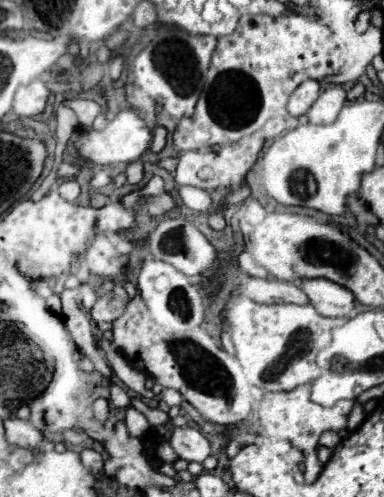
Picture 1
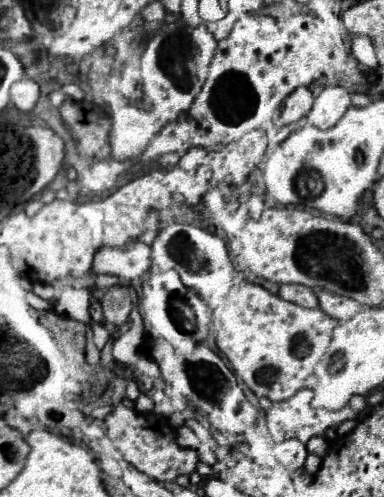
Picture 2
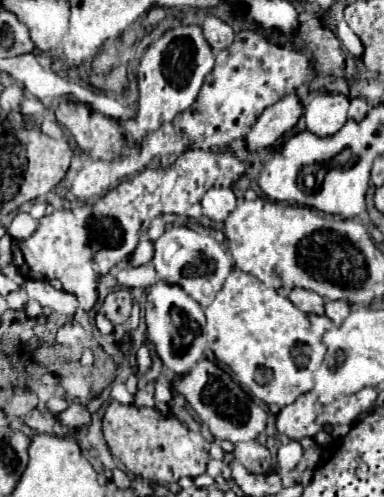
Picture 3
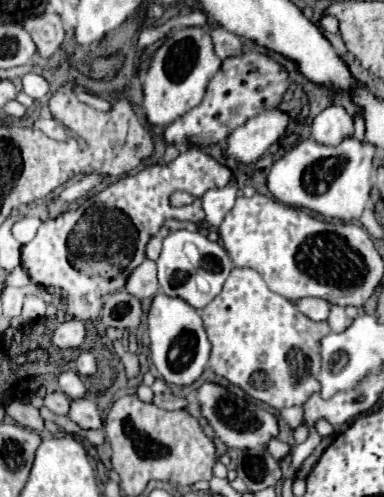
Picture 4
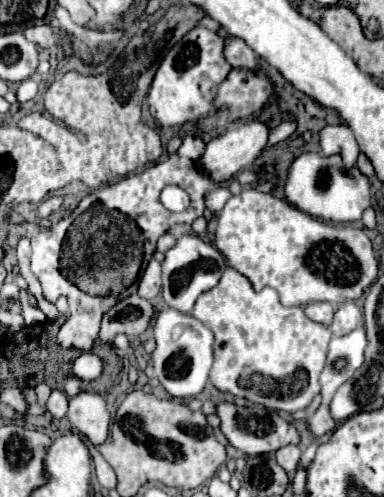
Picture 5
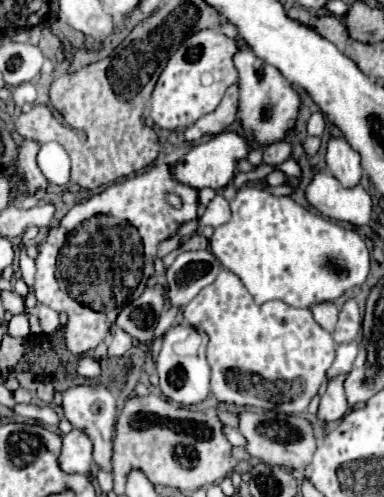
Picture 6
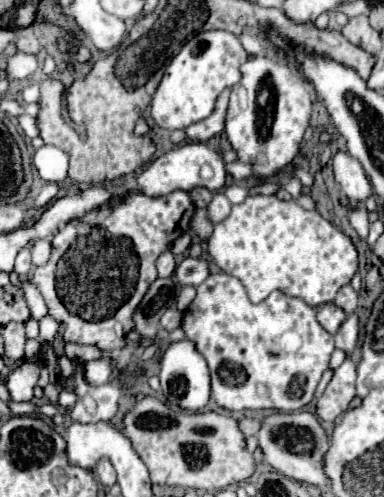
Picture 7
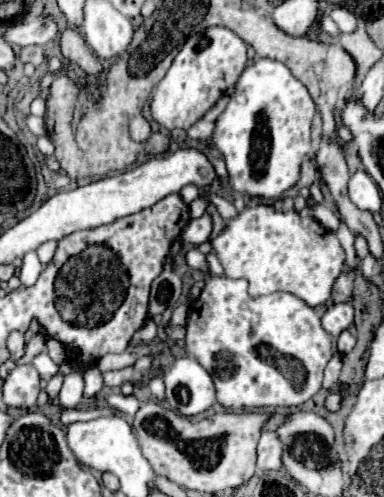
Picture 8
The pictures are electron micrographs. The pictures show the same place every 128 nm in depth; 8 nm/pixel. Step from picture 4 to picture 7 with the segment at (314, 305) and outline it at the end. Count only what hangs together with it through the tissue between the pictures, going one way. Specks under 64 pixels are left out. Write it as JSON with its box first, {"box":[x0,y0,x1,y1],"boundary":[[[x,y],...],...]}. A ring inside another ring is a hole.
{"box":[316,304,342,334],"boundary":[[[322,304],[316,308],[316,312],[318,312],[318,322],[322,324],[322,328],[334,334],[342,322],[342,310],[334,304]]]}

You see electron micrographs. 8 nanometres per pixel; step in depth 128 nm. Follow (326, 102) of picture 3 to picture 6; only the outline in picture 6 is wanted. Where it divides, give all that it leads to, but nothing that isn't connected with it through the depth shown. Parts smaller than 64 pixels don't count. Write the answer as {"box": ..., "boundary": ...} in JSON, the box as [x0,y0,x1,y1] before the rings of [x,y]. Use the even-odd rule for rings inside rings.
{"box":[326,138,362,188],"boundary":[[[330,138],[326,148],[326,164],[328,164],[328,170],[346,188],[356,186],[362,178],[360,154],[344,138]]]}

